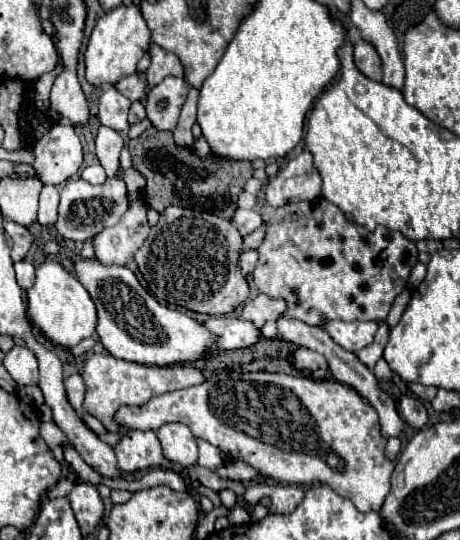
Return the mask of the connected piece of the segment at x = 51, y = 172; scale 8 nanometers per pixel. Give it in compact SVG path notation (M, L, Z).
M54 124L46 134L42 134L30 144L30 150L34 152L32 166L36 170L36 176L42 180L42 184L62 184L70 176L74 176L82 166L82 146L72 124Z

